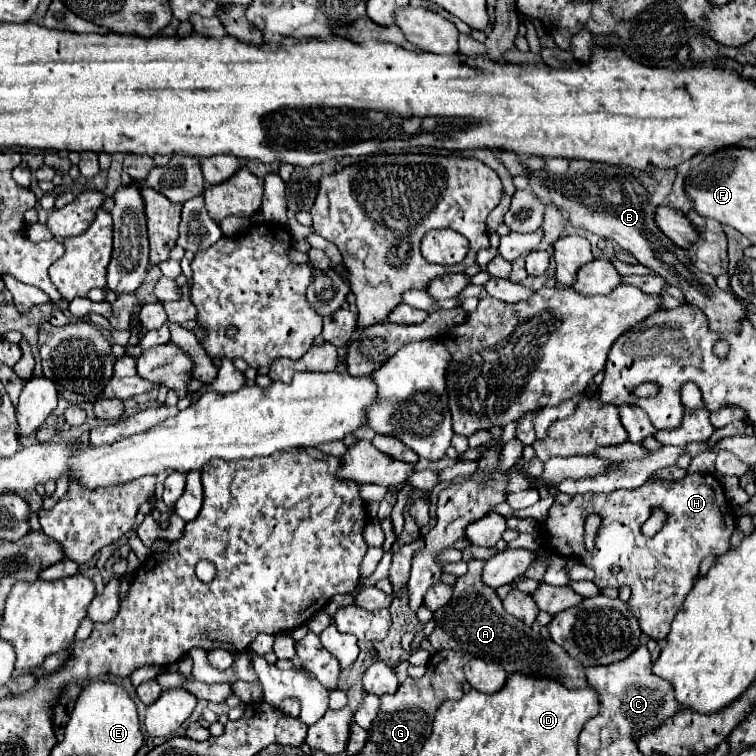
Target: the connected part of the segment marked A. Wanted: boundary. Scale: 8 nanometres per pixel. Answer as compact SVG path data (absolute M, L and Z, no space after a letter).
M471 559L467 567L469 567L467 573L459 577L453 589L453 599L443 609L435 611L437 629L429 637L431 645L437 651L441 649L469 651L483 661L493 661L497 665L503 665L507 673L527 673L533 677L553 679L567 685L569 689L587 687L585 667L579 661L571 659L567 651L563 651L563 647L559 647L551 639L539 637L533 629L517 629L521 621L505 613L495 589L487 587L481 581L483 561Z

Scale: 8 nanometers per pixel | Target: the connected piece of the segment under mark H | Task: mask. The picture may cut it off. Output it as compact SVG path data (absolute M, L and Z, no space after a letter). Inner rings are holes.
M695 473L687 475L679 481L647 481L639 489L631 491L613 491L609 495L575 495L569 505L553 503L549 509L549 517L545 521L545 533L547 541L553 553L565 555L565 557L579 557L581 563L591 567L595 571L595 585L599 587L619 587L627 585L631 589L629 605L639 615L639 625L643 633L651 639L663 641L667 637L671 619L675 617L675 611L683 605L683 599L687 597L687 591L691 591L691 583L695 583L695 577L699 573L699 563L707 555L723 555L729 549L729 537L735 531L735 515L725 499L725 491L721 481L715 475L709 473ZM651 507L661 507L669 517L665 527L655 537L645 537L641 533L641 525L651 515ZM597 513L601 515L601 527L595 539L593 551L585 549L585 519L587 515ZM613 565L619 567L619 573L613 573Z

